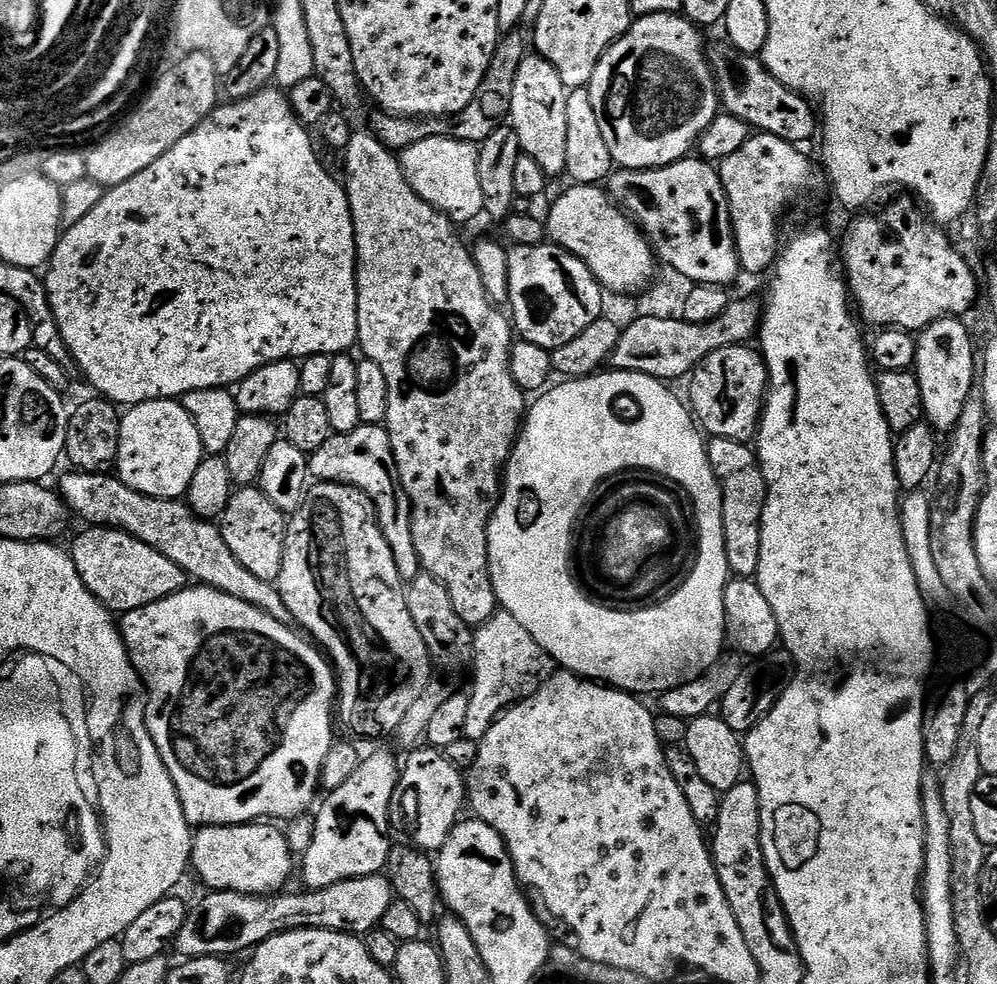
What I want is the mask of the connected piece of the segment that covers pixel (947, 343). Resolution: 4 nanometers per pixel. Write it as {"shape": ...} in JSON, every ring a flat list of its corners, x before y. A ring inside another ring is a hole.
{"shape":[[945,318,934,322,919,333,916,341,916,363,914,371,918,378,918,386,922,386,922,402,927,423,940,434,951,433,962,414,962,406,966,406,966,398,970,395,978,380,978,352,972,349,972,336,968,333,965,321,960,318]]}

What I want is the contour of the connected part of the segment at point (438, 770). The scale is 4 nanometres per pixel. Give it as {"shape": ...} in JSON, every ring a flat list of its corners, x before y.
{"shape":[[416,746,409,752,412,753,408,761,402,764,399,791,416,795,415,846,427,854,436,854,442,846,446,846,446,838,461,819,460,811,466,808,466,776,439,748]]}

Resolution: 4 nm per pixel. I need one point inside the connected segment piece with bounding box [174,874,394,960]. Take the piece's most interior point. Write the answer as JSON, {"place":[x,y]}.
{"place":[222,924]}

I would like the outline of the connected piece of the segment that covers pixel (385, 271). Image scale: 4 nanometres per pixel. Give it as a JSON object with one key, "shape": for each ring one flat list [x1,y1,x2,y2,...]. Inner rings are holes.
{"shape":[[371,130,353,131,350,142,342,149,344,156,344,176,346,191,350,202,350,214,354,222,354,238,356,239,356,297,358,298,358,348,363,359,378,362,382,366,382,374,386,374,386,386,390,386,390,406,386,427,390,446,394,450,394,458,398,466,400,481,412,506,412,537,414,550,420,559,420,567,427,575,438,578,446,586,450,594,450,602,454,602,454,610,458,610,458,618,469,626,479,626,487,622,498,611,496,591,492,585,492,575,488,569,488,521,492,519,496,504,500,501,502,491,502,473,512,456,513,448,517,447,520,429,526,419,526,394,514,382,514,374,510,374,510,354,514,343,514,328,509,317,504,316,499,307,493,304,486,294,486,286,482,286,482,274,476,269,475,255,460,241,457,225,449,220,444,213,430,206,410,186,406,174,400,165,397,153,390,151]]}

